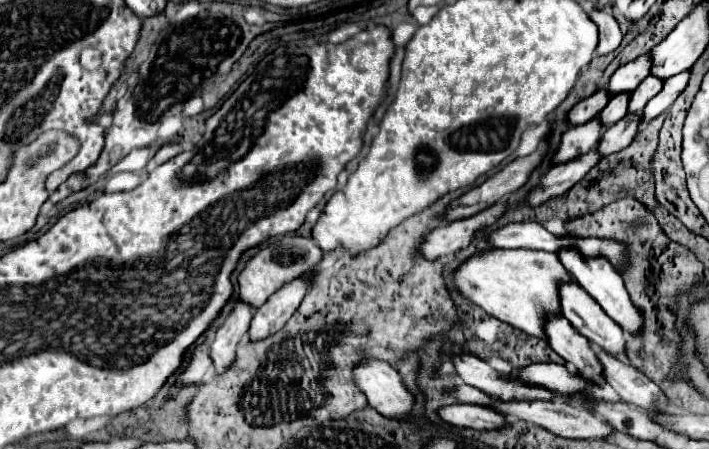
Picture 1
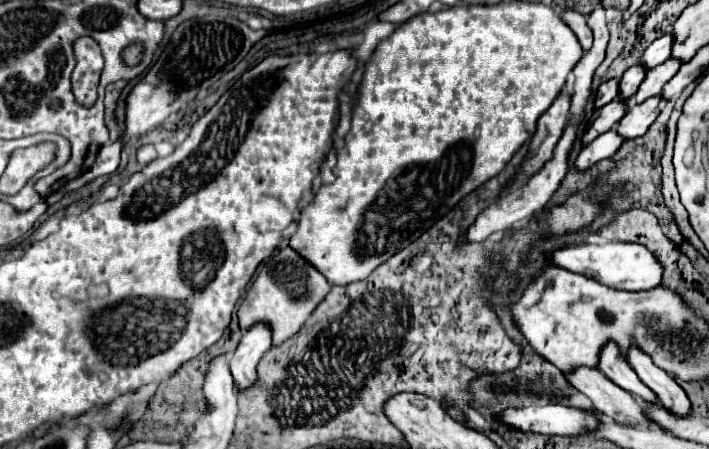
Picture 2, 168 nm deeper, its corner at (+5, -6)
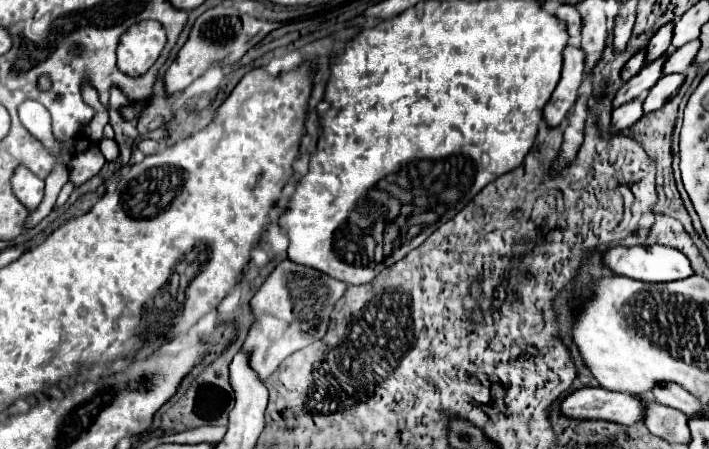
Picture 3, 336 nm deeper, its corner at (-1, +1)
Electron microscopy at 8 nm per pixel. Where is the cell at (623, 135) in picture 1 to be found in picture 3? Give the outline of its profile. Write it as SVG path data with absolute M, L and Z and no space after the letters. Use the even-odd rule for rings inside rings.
M678 73L660 77L658 83L648 91L648 97L644 99L644 115L664 107L664 103L680 89L682 83L684 83L684 75L678 75Z

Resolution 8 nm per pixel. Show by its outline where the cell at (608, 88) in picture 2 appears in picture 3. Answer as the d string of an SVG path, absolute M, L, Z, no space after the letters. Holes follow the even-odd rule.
M642 49L642 53L636 53L636 55L624 65L624 69L622 69L622 73L620 73L622 81L628 81L630 77L634 77L634 75L644 67L644 57L646 57L646 51Z

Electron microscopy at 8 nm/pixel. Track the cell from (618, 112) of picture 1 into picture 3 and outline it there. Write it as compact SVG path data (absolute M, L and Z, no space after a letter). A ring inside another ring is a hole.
M664 25L664 29L656 31L656 35L650 39L650 43L646 47L646 65L656 61L658 57L666 55L666 51L670 47L670 39L672 39L672 25Z

